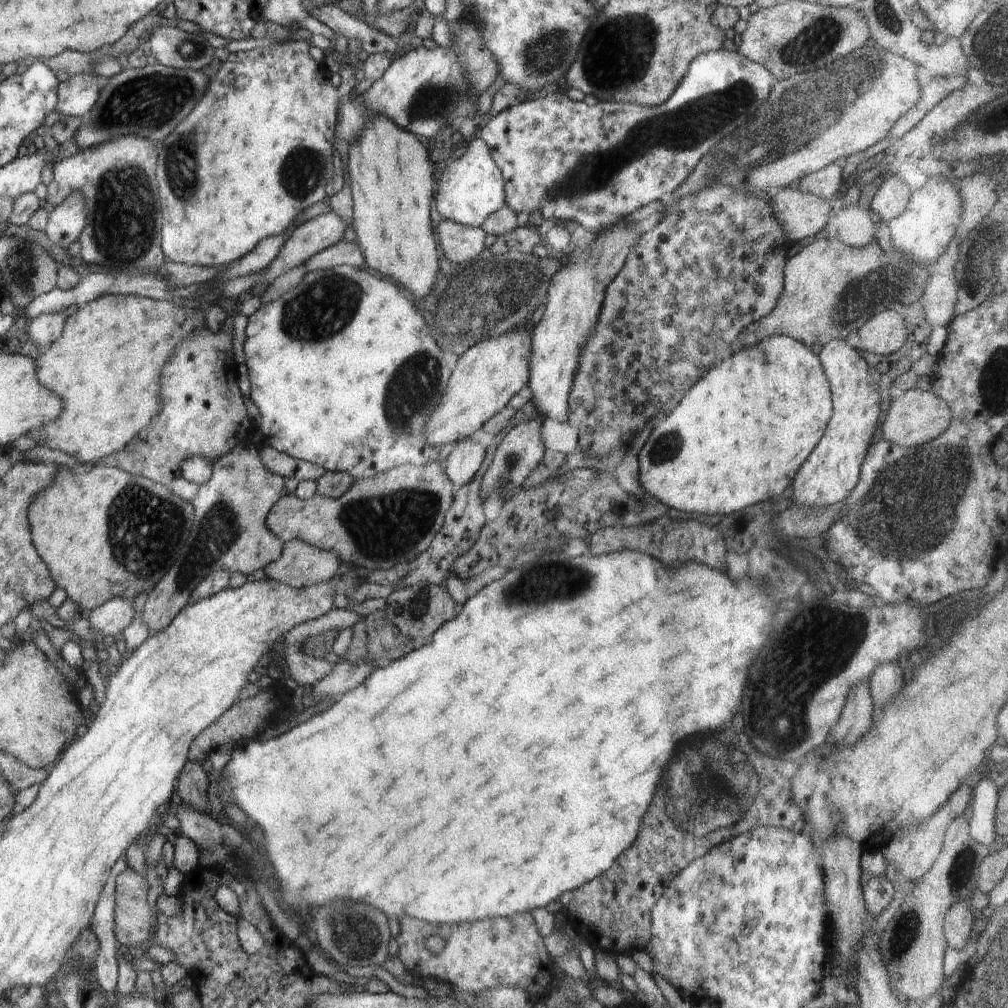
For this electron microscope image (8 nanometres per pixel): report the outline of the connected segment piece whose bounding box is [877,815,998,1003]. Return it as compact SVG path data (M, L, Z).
M964 815L954 817L946 831L942 850L928 874L920 880L916 880L914 884L903 887L907 893L906 900L892 915L892 919L888 920L883 933L877 936L878 950L889 974L891 990L896 995L900 995L902 998L908 996L912 1000L920 1000L924 1003L930 995L939 993L944 980L946 980L943 973L943 958L945 950L948 948L943 931L945 912L959 900L970 901L974 890L976 890L980 861L988 854L989 850L992 850L994 845L998 846L996 840L992 840L989 844L977 841L970 834L969 820L964 818Z

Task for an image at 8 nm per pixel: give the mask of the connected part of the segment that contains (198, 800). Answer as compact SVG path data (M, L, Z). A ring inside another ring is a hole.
M188 762L184 765L176 784L176 792L186 804L198 809L201 814L210 814L207 788L208 774L202 762Z

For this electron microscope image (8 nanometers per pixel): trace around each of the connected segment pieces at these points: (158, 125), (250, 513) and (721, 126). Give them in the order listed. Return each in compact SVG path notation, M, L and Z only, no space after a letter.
M160 63L120 71L109 78L92 108L92 116L86 124L82 124L74 140L82 149L102 145L102 142L126 134L136 134L154 142L164 140L204 96L208 80L211 78L203 71L177 69Z
M240 442L217 458L208 482L200 486L192 502L193 523L179 557L147 596L141 619L149 632L164 630L189 604L193 589L209 574L228 569L245 574L249 582L265 579L265 566L276 562L283 549L283 542L267 528L267 514L275 502L288 494L284 477L269 471L254 447Z
M720 49L719 51L708 51L696 55L692 60L687 73L675 88L672 96L659 104L658 106L644 106L636 103L624 103L623 101L599 102L589 106L584 101L572 101L566 95L560 93L547 94L543 98L536 98L521 102L516 106L507 108L492 117L488 124L477 130L477 136L483 139L488 145L492 158L496 166L501 170L505 182L506 205L508 205L516 214L522 211L532 212L540 210L544 219L550 217L560 221L574 221L580 223L586 228L589 236L595 236L596 233L608 227L616 226L623 218L626 218L634 210L642 208L650 202L660 199L662 194L676 191L677 188L691 175L698 161L710 153L717 144L724 140L731 132L734 132L770 94L770 90L778 80L775 76L761 64L748 60L739 51Z

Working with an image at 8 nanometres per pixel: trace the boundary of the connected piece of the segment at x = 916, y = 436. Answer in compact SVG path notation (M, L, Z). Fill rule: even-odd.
M910 389L896 395L890 404L881 434L883 439L903 447L917 447L938 438L951 423L949 404L935 392Z

